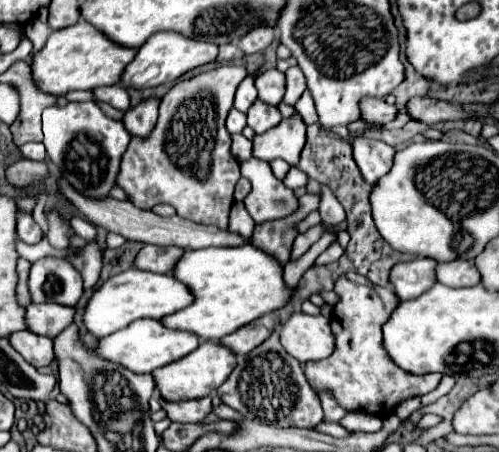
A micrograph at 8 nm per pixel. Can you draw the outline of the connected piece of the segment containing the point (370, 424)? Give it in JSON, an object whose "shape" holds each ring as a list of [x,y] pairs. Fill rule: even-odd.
{"shape":[[[345,415],[341,419],[341,425],[349,431],[365,431],[365,433],[375,433],[383,427],[381,419],[373,419],[371,415]]]}

